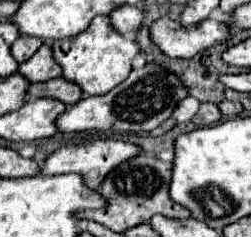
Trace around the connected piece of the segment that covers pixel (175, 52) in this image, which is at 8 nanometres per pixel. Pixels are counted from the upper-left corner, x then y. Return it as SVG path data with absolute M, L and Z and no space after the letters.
M160 18L150 26L154 44L170 58L192 58L230 38L230 24L218 20L204 20L196 26L182 26L170 18Z

